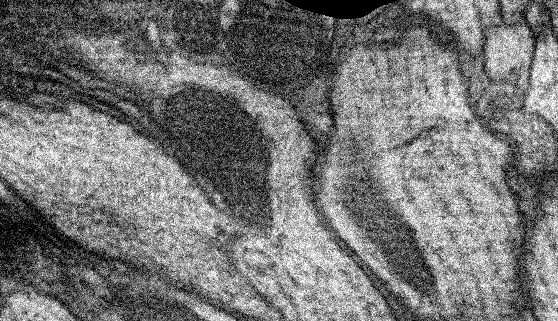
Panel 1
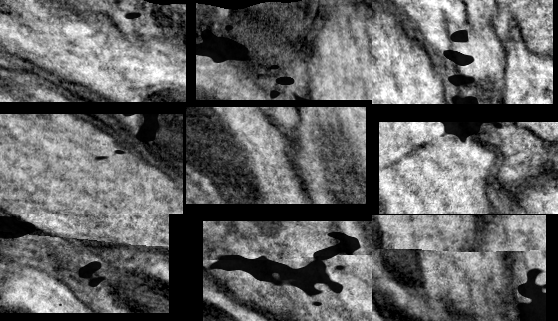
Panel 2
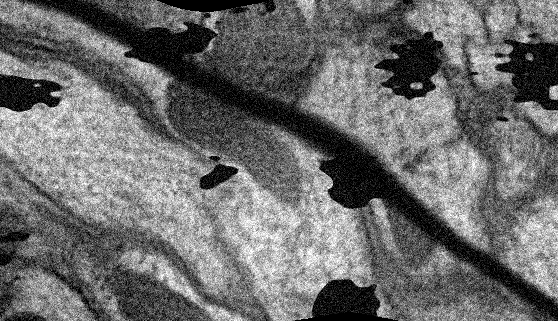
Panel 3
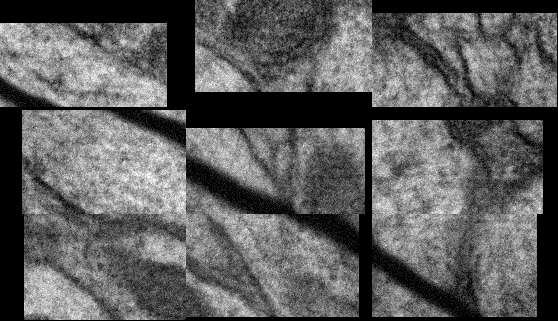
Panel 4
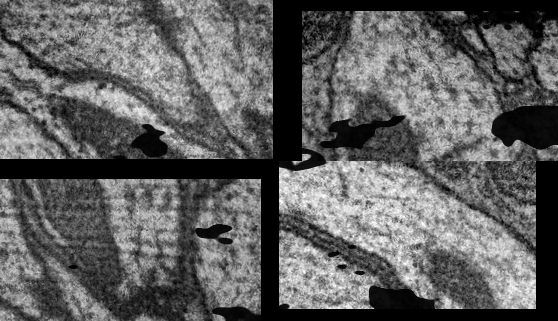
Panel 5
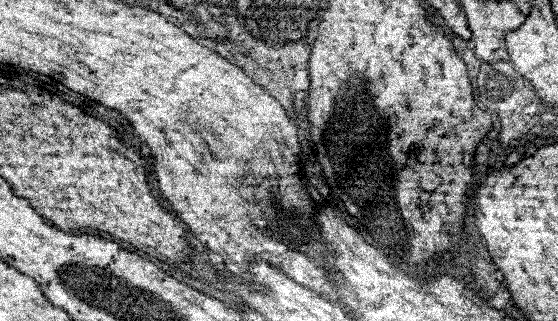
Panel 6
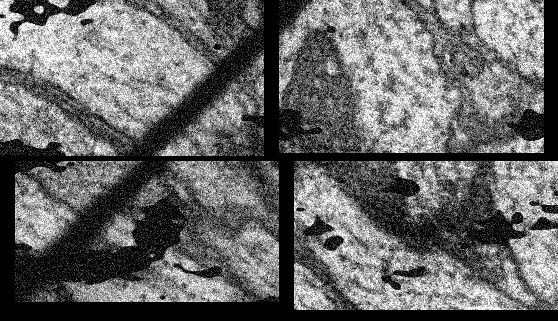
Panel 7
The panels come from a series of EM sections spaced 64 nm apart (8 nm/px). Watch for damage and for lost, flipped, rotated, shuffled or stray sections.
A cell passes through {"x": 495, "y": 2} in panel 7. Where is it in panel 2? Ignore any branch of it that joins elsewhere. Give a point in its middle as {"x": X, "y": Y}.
{"x": 546, "y": 90}

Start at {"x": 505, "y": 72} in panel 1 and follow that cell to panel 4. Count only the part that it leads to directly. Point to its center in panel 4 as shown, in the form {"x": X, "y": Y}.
{"x": 488, "y": 60}

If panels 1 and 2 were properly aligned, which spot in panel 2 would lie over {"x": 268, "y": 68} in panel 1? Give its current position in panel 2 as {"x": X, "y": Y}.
{"x": 257, "y": 57}

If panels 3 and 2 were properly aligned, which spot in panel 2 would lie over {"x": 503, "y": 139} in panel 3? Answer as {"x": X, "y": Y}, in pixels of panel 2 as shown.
{"x": 504, "y": 140}

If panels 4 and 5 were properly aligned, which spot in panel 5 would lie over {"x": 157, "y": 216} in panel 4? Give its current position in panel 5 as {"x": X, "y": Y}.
{"x": 115, "y": 76}

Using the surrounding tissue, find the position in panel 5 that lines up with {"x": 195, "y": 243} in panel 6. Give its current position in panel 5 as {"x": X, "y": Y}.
{"x": 188, "y": 79}

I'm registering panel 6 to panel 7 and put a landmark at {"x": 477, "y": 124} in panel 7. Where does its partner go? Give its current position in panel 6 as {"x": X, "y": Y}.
{"x": 497, "y": 140}

